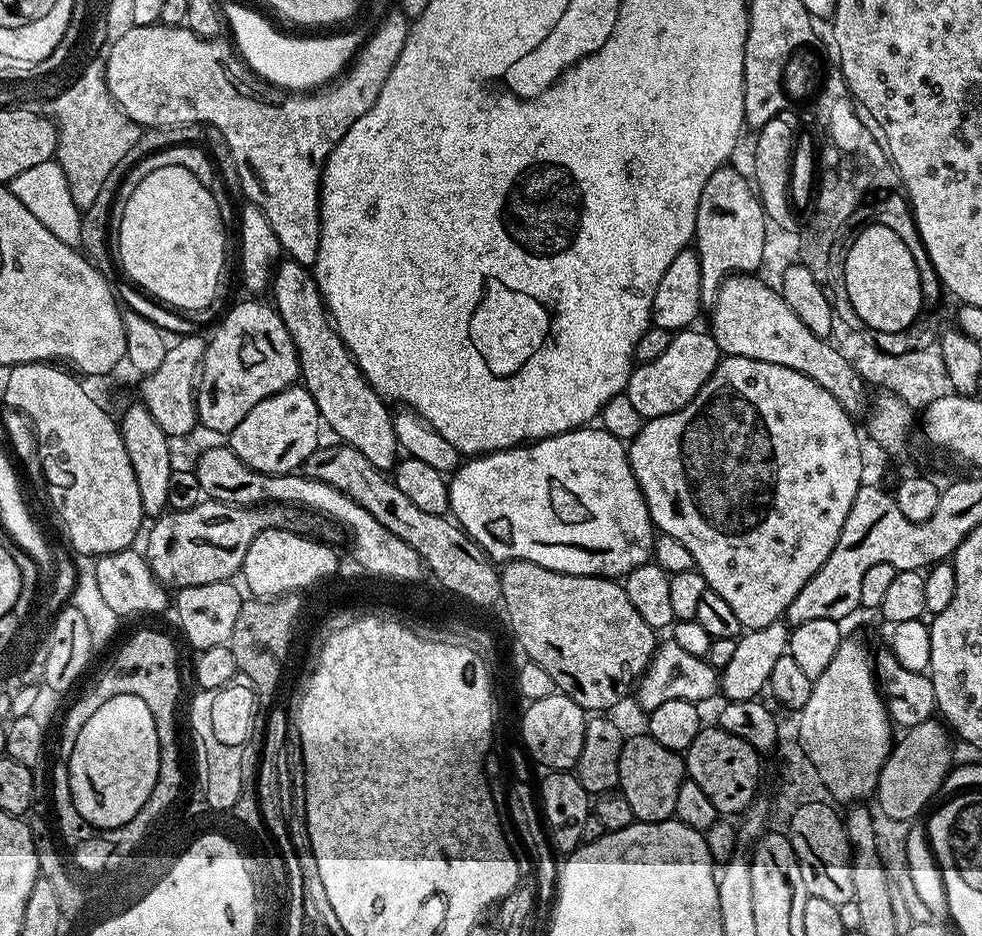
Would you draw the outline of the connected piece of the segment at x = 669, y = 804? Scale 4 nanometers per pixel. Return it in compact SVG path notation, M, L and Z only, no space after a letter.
M647 734L629 735L622 746L620 755L619 791L623 792L630 810L634 810L636 820L653 824L667 820L676 811L678 786L686 778L686 764L681 753L671 752L662 742L654 742Z

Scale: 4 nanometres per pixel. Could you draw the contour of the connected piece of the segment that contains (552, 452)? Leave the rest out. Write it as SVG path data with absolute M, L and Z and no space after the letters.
M585 426L551 436L545 440L529 442L523 446L506 448L503 452L490 452L468 459L451 473L448 489L450 490L450 512L461 528L477 546L484 549L493 561L525 560L538 566L546 566L546 570L558 570L566 574L579 576L607 576L623 578L630 570L649 563L652 560L652 548L656 545L657 533L650 518L650 510L644 501L642 490L634 476L634 470L628 461L628 449L625 441L619 440L600 426Z

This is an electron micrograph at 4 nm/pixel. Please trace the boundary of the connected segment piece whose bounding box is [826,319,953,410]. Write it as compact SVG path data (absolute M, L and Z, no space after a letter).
M838 319L830 328L830 334L826 338L854 366L854 370L863 376L869 385L878 384L878 388L892 393L900 400L911 405L914 410L927 408L930 402L938 402L938 398L953 395L946 365L942 360L939 347L919 348L912 353L886 354L875 350L866 350L869 347L864 334L846 326L845 322Z

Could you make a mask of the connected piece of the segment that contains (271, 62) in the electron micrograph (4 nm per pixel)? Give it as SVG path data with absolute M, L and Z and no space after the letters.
M224 2L222 15L231 30L234 46L244 63L263 81L270 81L284 90L302 92L333 81L355 57L366 36L358 30L346 34L300 38L280 32L260 13L238 2Z

